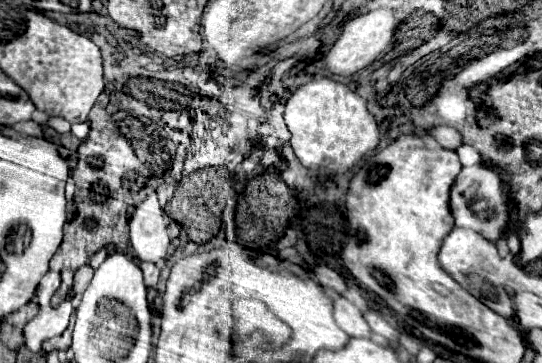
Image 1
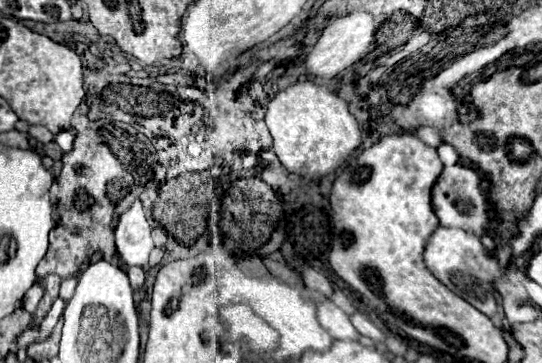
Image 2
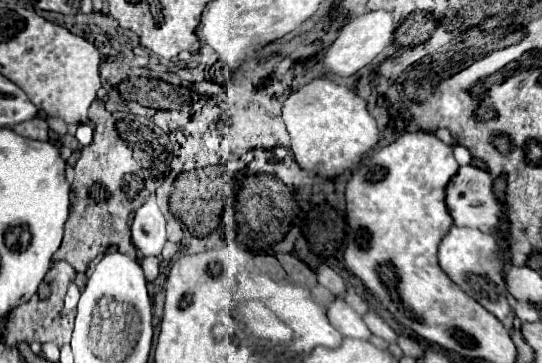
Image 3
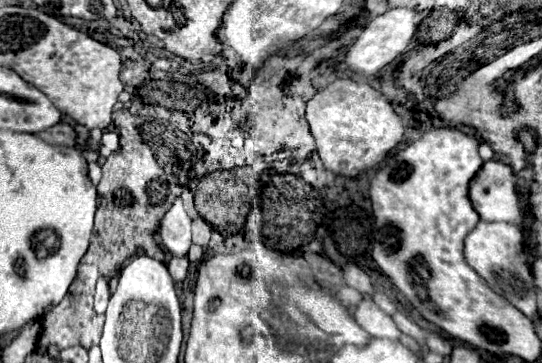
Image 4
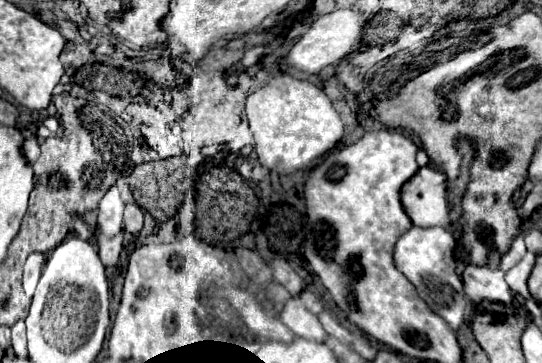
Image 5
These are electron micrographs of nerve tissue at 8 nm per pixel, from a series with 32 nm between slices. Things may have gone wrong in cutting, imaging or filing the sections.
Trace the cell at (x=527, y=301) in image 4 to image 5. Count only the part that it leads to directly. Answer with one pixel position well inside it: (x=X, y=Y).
(x=420, y=255)

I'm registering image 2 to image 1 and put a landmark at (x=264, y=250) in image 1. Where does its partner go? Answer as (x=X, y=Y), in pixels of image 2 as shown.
(x=249, y=254)

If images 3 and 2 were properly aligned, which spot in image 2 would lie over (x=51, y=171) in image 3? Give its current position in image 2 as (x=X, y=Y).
(x=35, y=180)

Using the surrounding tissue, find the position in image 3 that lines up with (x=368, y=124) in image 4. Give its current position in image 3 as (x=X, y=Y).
(x=344, y=125)

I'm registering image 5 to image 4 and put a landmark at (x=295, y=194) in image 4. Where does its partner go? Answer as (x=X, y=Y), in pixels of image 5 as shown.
(x=230, y=188)

